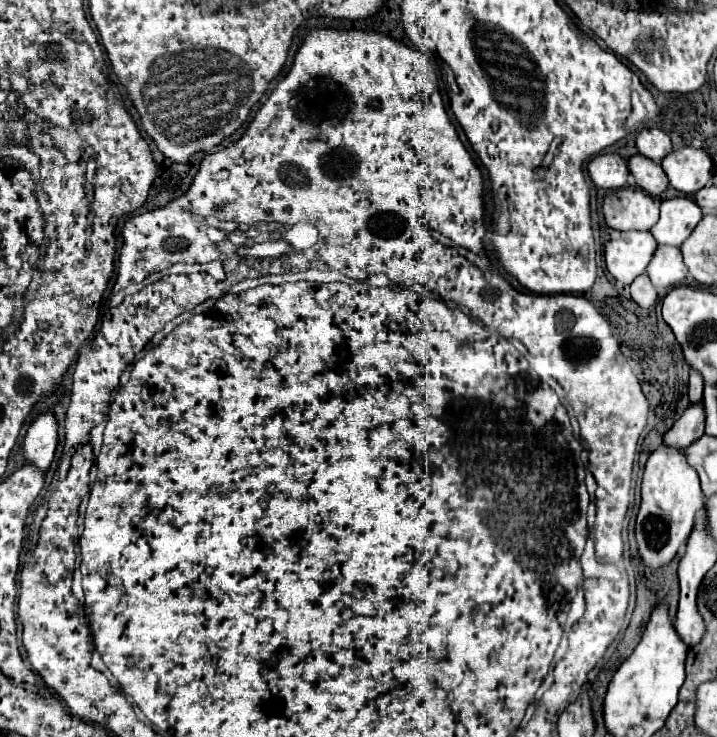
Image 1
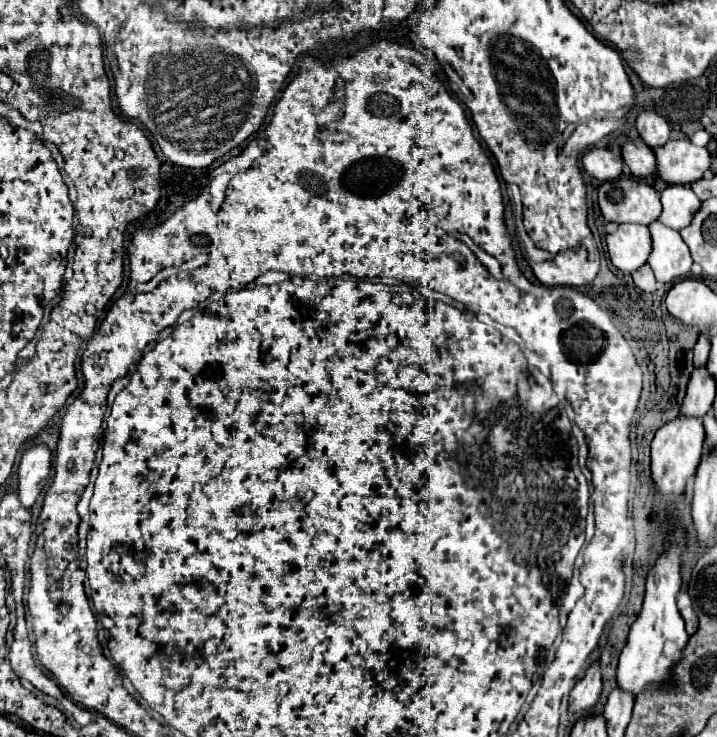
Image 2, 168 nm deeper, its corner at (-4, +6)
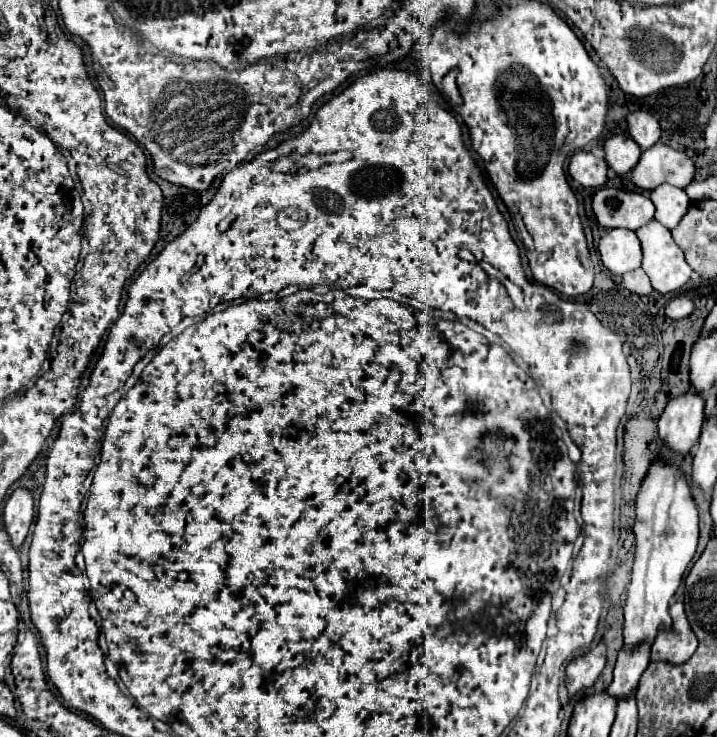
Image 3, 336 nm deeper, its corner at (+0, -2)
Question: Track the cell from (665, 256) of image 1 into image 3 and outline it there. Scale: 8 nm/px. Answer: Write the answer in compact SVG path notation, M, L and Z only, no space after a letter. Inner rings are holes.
M652 220L644 228L638 228L636 234L644 252L642 268L650 276L652 288L660 294L678 292L690 280L692 268L686 264L684 252L672 240L670 230Z

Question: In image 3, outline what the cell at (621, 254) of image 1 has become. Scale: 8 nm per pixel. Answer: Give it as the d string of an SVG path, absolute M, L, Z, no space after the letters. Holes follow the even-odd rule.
M626 228L608 230L600 238L598 250L600 250L600 256L602 256L602 264L614 276L624 276L626 272L636 270L642 262L640 240L638 240L636 232L626 230Z

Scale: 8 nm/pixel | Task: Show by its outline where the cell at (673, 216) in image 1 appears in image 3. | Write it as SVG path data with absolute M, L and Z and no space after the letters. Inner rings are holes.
M668 184L654 188L650 200L656 206L656 220L664 224L668 230L674 230L686 214L686 210L690 208L690 198L686 196L686 192Z

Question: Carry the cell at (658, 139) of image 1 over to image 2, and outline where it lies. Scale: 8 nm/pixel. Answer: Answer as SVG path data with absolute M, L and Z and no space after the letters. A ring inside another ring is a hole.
M640 112L640 116L636 118L636 128L640 138L650 146L662 146L668 142L670 136L670 126L668 122L658 116L656 112Z

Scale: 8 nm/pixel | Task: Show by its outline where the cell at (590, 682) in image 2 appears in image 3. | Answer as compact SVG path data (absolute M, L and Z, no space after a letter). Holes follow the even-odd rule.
M600 642L594 650L584 654L582 658L574 660L566 668L566 686L568 694L576 696L582 690L592 688L592 684L598 680L602 668L606 664L606 646Z

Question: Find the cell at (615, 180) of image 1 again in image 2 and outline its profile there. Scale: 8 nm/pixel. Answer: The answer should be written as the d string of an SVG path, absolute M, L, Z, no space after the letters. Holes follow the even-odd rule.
M590 148L582 156L584 170L596 180L616 180L622 174L622 156L608 148Z

